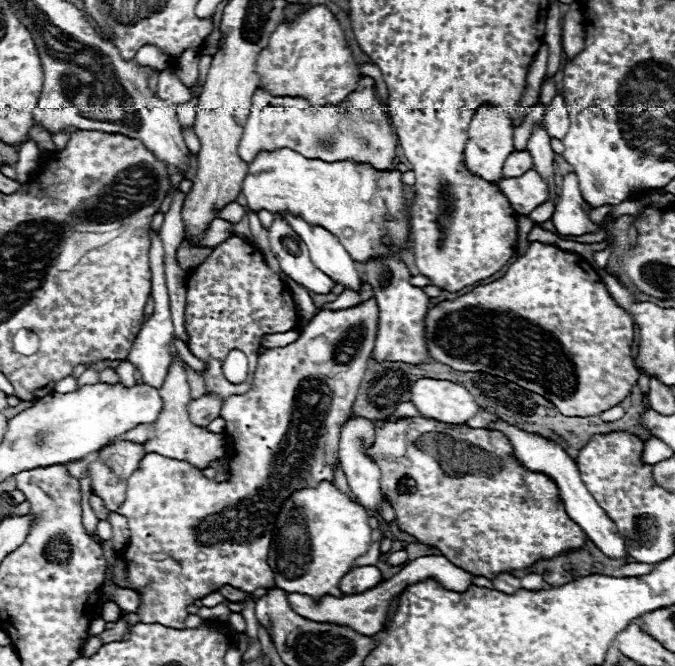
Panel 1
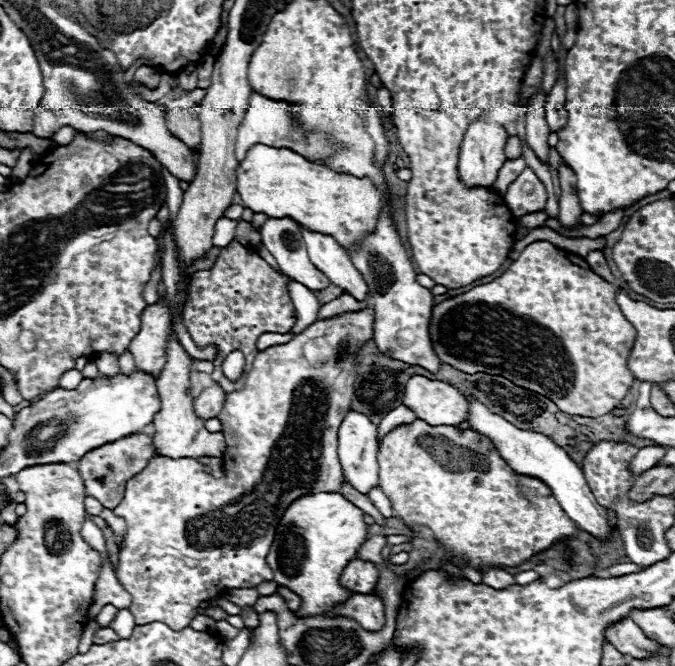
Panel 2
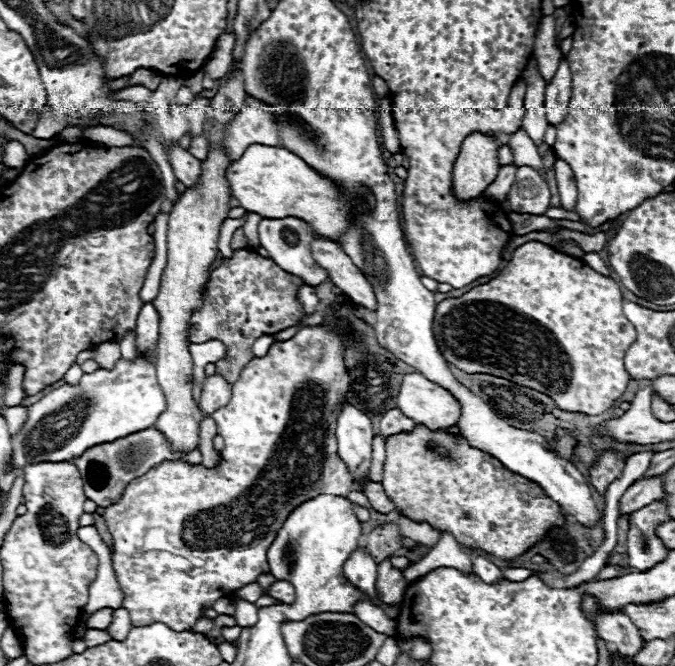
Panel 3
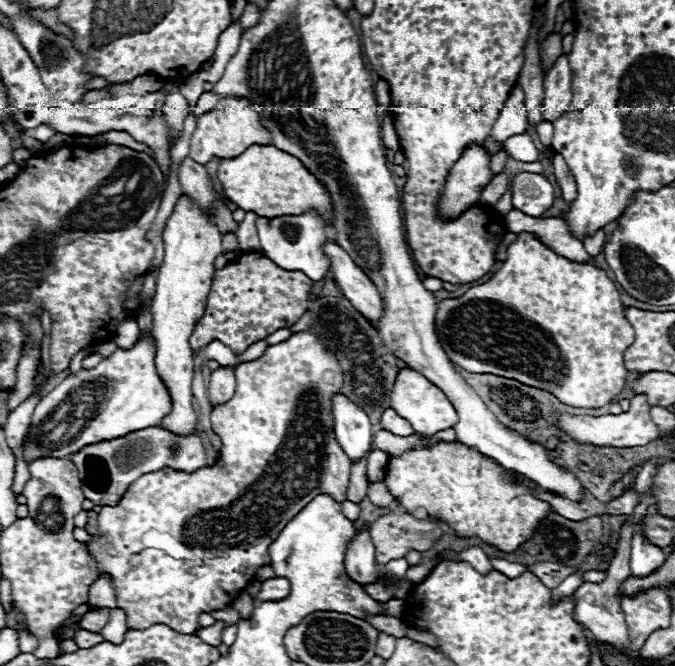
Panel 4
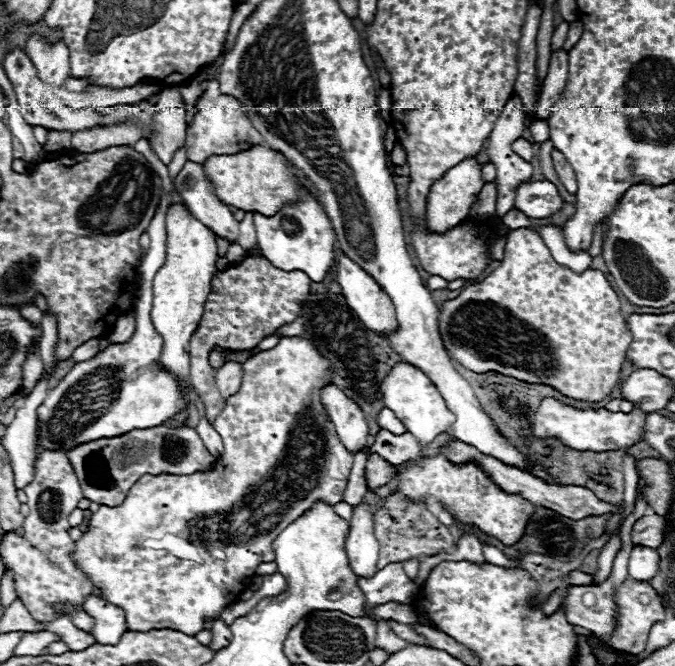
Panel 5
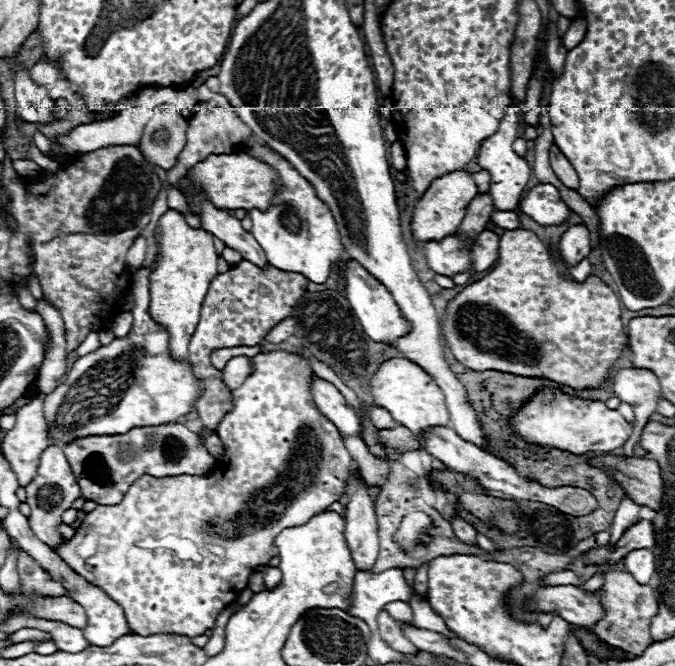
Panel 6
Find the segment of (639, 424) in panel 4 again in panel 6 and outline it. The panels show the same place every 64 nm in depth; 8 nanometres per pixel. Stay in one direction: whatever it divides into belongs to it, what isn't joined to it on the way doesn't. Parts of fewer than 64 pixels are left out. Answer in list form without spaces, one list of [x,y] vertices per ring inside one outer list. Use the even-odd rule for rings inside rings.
[[[542,386],[526,406],[510,414],[508,422],[510,430],[528,444],[558,448],[572,454],[612,452],[624,446],[632,434],[632,424],[628,424],[618,410],[610,410],[602,400],[584,400],[548,386]]]

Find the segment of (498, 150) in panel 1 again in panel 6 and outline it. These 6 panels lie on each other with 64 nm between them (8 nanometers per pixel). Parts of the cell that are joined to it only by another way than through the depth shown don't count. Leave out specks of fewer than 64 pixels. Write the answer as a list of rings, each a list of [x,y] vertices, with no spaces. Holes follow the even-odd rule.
[[[456,170],[450,174],[444,174],[440,178],[436,178],[428,190],[416,200],[414,212],[412,212],[412,222],[410,222],[410,232],[414,236],[414,240],[420,242],[440,242],[442,238],[450,236],[456,232],[456,228],[460,226],[468,204],[472,202],[472,198],[478,194],[476,184],[472,180],[472,174]]]

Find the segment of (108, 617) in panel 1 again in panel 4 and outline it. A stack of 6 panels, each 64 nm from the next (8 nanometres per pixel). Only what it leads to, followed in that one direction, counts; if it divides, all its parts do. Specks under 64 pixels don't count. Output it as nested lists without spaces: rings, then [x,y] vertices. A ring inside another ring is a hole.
[[[100,610],[100,612],[88,612],[88,614],[82,614],[78,618],[78,624],[80,628],[88,630],[88,632],[100,632],[100,628],[108,622],[108,610]]]

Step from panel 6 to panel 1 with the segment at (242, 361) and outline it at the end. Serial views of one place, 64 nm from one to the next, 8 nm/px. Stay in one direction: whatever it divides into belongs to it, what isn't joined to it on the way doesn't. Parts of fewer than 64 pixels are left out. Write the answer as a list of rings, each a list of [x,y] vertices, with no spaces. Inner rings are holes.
[[[204,394],[204,396],[200,396],[188,404],[188,414],[190,414],[190,420],[194,424],[206,428],[214,418],[220,416],[220,408],[222,408],[220,396]]]

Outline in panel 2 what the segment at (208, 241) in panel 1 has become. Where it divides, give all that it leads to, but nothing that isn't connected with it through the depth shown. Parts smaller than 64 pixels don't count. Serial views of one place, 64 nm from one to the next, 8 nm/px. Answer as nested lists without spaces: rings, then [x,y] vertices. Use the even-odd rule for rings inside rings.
[[[220,218],[216,222],[216,232],[212,238],[212,244],[218,248],[228,248],[228,244],[234,240],[234,230],[236,230],[236,220],[230,218]]]

